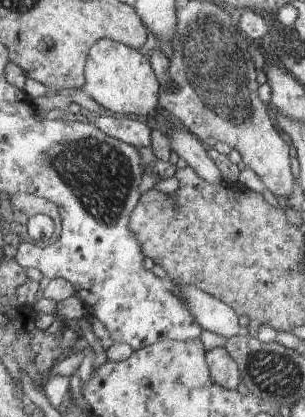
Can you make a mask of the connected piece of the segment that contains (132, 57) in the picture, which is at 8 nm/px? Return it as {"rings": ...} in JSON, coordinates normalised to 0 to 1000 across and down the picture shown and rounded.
{"rings":[[[357,91],[305,110],[282,156],[282,197],[272,216],[361,273],[446,273],[502,278],[525,257],[528,209],[492,139],[456,118],[430,115]]]}

